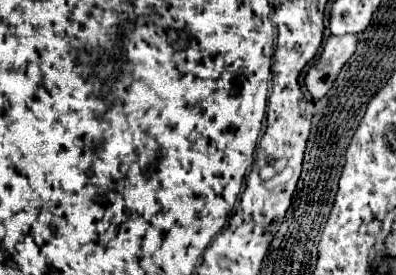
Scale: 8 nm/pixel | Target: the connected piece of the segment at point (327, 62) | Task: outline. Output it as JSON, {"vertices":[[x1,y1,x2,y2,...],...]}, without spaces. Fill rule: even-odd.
{"vertices":[[353,34,329,36,319,60,309,68,305,76,305,86,315,100,323,98,331,90,341,68,353,56,355,46,357,46,357,36]]}

